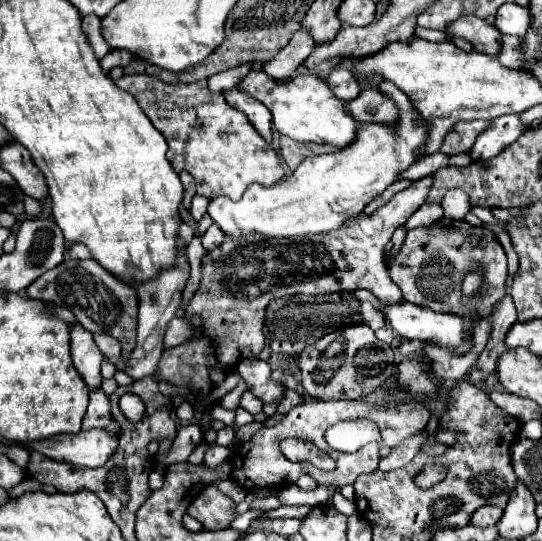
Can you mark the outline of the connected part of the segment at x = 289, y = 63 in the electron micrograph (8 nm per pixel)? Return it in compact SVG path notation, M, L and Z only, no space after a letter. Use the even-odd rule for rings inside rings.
M299 30L299 32L293 34L293 38L281 50L281 54L275 54L269 62L263 64L263 70L273 80L289 80L289 78L295 76L295 70L299 68L303 58L309 56L313 46L315 46L313 38L309 38L309 34Z

